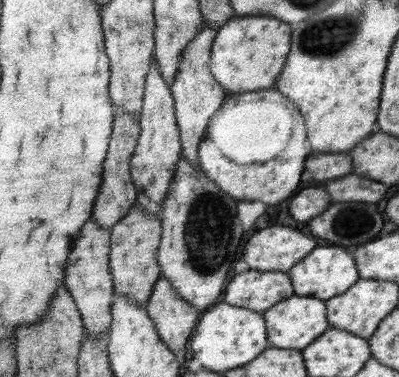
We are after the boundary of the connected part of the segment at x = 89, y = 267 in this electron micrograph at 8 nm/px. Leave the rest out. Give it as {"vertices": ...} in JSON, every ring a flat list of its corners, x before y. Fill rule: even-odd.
{"vertices":[[93,216,83,225,83,230,75,239,73,251,67,259,65,283,81,311,86,332,93,337,103,337,110,333,113,320,113,303,115,300,114,276,111,274,110,252,111,229,105,229,101,223,97,223]]}

